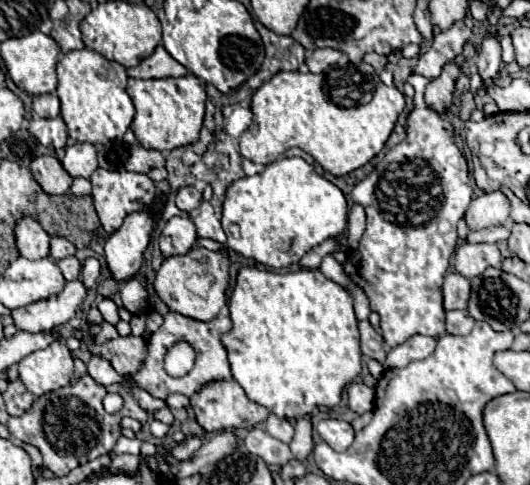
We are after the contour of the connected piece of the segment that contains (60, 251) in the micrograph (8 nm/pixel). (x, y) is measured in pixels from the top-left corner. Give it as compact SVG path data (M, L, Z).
M53 237L51 239L51 257L53 259L63 259L69 255L75 255L75 245L63 237Z

